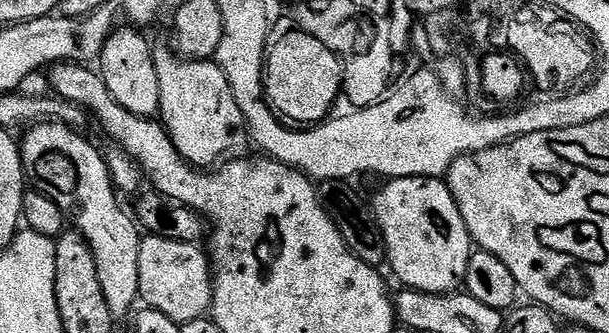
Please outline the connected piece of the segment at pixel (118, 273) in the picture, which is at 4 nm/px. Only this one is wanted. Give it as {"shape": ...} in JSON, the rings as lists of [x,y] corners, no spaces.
{"shape":[[[38,122],[37,125],[28,127],[24,134],[25,139],[22,137],[19,145],[28,185],[59,204],[72,229],[81,234],[83,240],[87,240],[95,256],[95,272],[99,272],[99,288],[103,288],[103,300],[107,300],[107,308],[117,316],[121,316],[124,310],[132,311],[139,302],[139,248],[143,234],[136,217],[130,211],[128,214],[117,203],[119,195],[113,177],[109,174],[106,155],[100,154],[81,132],[61,122]]]}

